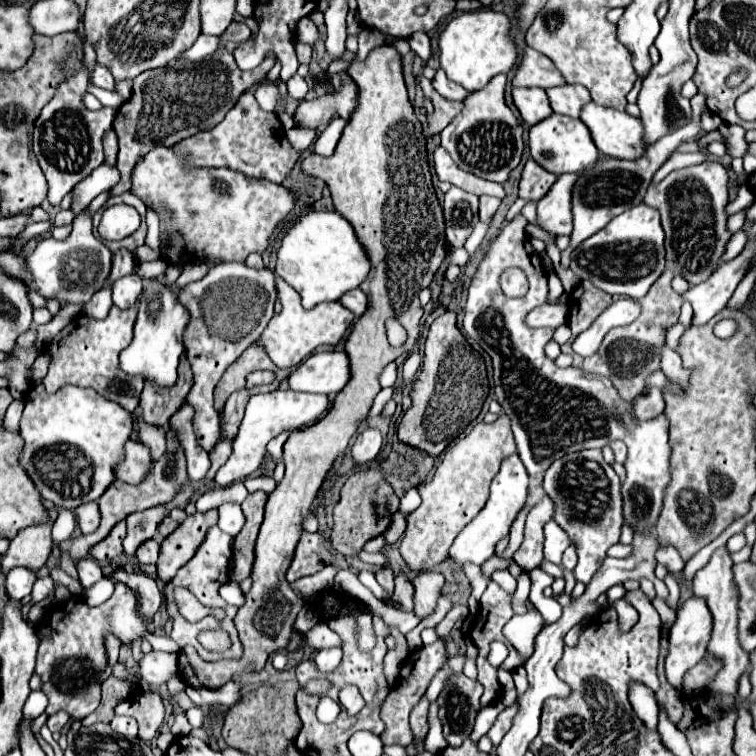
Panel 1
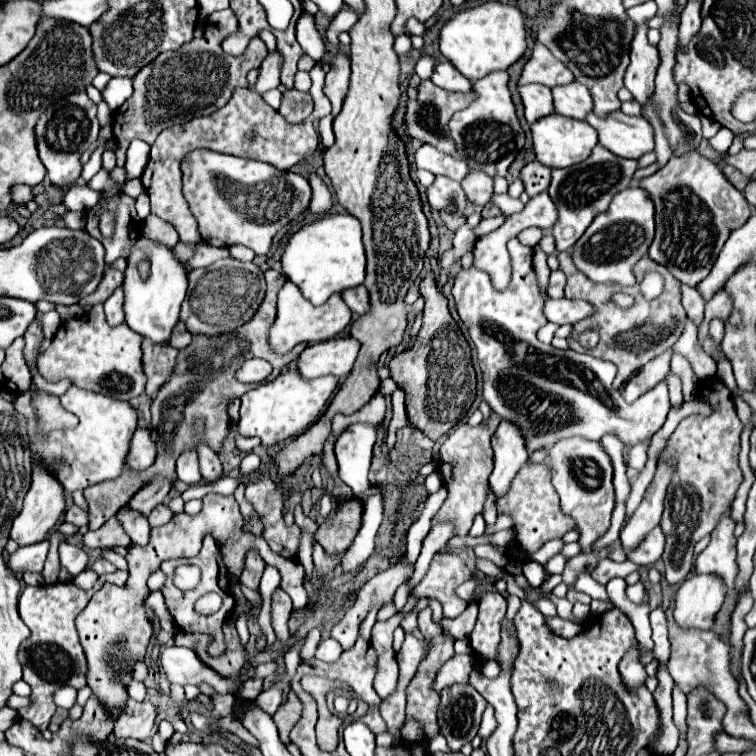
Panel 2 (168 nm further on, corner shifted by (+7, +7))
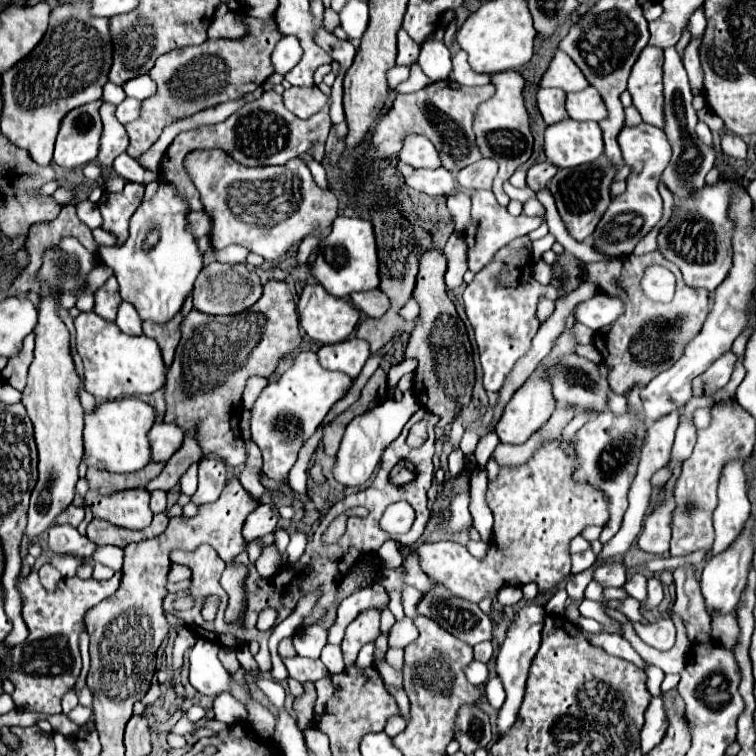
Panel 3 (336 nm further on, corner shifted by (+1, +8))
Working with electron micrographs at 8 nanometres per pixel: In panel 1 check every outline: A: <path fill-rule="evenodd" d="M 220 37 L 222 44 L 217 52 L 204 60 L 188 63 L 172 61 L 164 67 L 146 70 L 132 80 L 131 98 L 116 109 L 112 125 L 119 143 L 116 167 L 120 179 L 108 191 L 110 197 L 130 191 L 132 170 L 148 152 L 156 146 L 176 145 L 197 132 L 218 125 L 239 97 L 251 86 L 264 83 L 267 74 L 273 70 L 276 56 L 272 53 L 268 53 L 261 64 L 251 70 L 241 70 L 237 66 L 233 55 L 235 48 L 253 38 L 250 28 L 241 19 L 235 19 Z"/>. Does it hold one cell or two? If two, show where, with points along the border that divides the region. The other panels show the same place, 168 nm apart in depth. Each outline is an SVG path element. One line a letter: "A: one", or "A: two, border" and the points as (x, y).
A: one

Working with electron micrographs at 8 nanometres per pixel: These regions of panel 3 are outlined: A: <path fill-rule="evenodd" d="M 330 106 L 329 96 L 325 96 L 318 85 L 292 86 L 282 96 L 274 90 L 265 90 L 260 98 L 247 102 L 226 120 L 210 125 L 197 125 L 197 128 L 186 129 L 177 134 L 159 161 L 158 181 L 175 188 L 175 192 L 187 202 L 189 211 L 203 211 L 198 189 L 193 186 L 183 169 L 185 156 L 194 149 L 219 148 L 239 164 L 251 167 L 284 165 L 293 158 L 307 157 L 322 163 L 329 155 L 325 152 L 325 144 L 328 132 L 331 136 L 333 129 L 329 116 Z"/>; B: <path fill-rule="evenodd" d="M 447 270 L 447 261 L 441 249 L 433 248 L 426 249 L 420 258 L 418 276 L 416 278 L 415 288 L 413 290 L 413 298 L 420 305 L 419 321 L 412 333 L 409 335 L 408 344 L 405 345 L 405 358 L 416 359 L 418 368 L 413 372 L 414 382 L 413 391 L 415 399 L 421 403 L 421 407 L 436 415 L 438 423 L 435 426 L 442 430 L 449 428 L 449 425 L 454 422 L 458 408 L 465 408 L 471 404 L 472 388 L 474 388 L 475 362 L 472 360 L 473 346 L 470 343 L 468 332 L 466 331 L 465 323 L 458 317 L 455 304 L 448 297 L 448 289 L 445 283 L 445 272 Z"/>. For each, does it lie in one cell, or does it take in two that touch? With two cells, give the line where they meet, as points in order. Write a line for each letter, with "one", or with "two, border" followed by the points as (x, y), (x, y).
A: two, border (283, 95), (282, 103), (294, 115), (300, 118), (306, 118), (315, 113), (329, 100)
B: one

